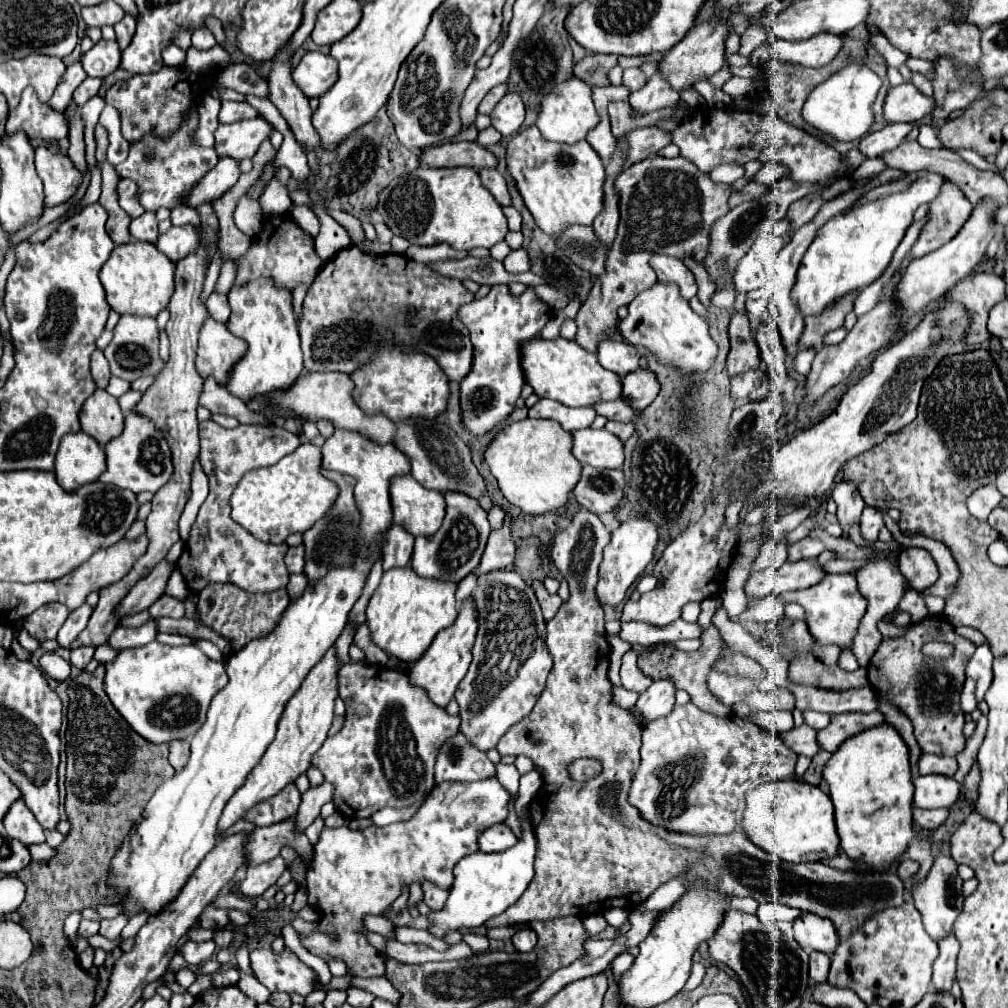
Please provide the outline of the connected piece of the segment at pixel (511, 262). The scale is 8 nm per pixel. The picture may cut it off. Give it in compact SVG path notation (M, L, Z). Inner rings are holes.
M519 248L519 250L513 250L513 252L503 260L503 264L505 264L505 268L507 268L509 272L525 272L525 270L529 270L529 256L525 254L523 248Z

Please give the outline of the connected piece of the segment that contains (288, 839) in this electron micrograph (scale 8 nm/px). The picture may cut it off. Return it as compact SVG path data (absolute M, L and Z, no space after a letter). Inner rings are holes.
M295 816L281 820L277 824L265 826L265 828L255 828L251 834L249 844L245 846L247 850L247 860L249 864L261 864L267 862L275 856L279 856L283 846L289 846L297 850L301 856L307 856L311 860L313 848L311 842L303 832L295 830Z

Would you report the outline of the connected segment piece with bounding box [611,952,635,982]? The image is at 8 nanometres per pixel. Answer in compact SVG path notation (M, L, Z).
M625 952L623 956L617 956L613 962L611 962L611 972L613 972L613 980L617 982L617 978L621 978L633 964L633 956L629 952Z

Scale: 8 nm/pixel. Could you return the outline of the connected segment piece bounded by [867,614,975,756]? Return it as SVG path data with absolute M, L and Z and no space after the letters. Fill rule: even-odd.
M929 614L921 622L913 622L901 636L883 638L877 652L867 666L869 682L877 692L883 692L903 714L907 714L915 726L915 738L923 752L941 756L957 756L965 750L965 712L959 706L959 696L965 684L965 666L975 652L975 644L959 636L953 624L943 614ZM925 642L947 642L955 646L955 652L945 658L927 658L921 648Z

